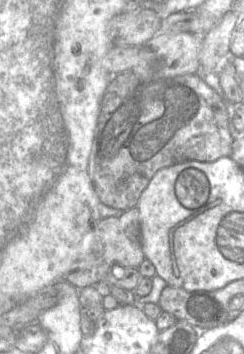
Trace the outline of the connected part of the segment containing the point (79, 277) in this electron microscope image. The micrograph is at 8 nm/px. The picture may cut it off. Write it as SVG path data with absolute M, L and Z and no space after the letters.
M138 207L129 209L120 217L102 218L96 224L89 251L66 272L63 280L81 289L98 284L114 267L138 268L145 259L142 242L140 212Z

